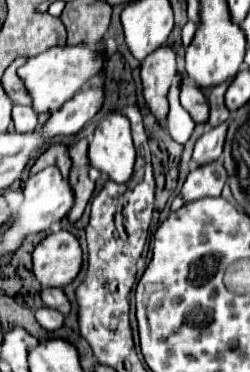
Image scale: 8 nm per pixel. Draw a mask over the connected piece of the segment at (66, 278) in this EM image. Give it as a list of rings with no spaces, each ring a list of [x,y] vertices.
[[[62,228],[36,246],[32,260],[42,288],[64,288],[76,280],[82,268],[82,248],[74,234]]]

